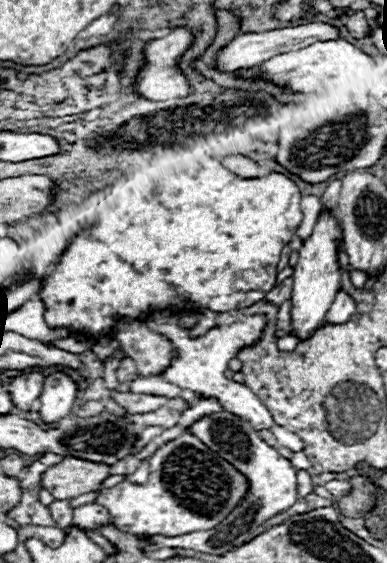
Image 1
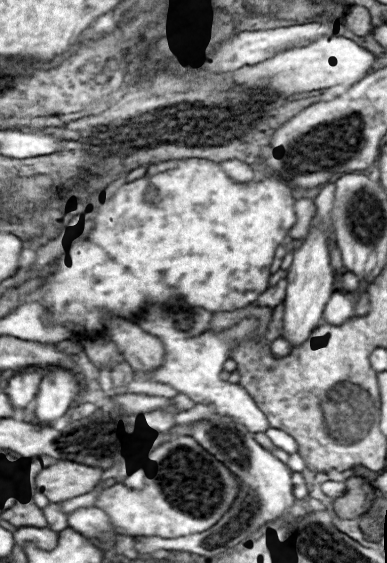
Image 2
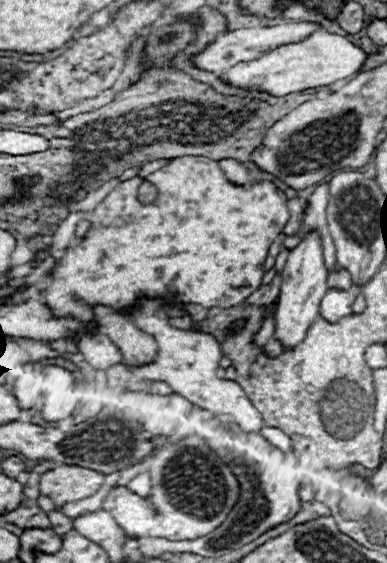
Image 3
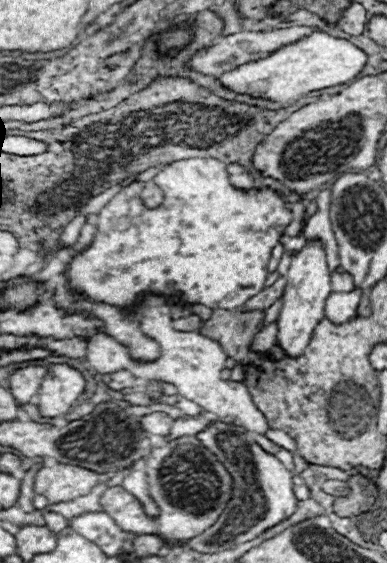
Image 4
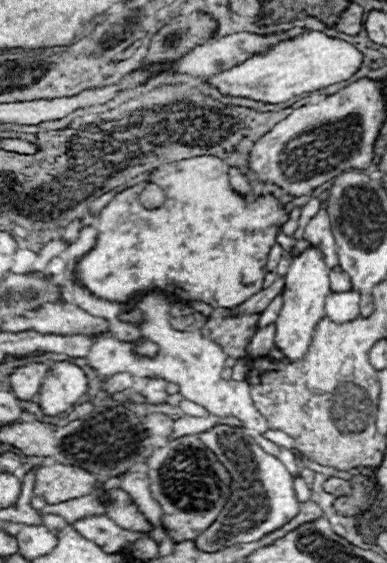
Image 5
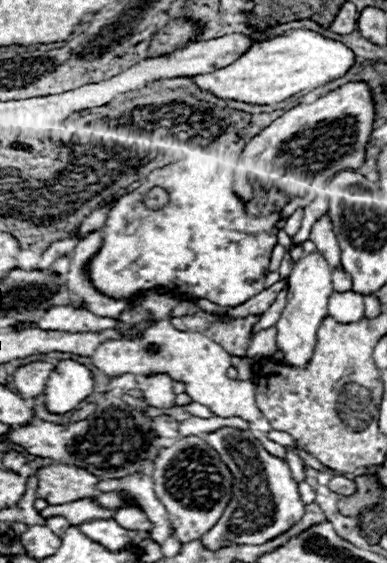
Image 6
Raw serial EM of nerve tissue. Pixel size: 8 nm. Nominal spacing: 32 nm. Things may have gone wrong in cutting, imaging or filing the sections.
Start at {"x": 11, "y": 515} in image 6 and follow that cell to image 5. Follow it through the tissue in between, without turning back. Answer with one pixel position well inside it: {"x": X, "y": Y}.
{"x": 22, "y": 512}

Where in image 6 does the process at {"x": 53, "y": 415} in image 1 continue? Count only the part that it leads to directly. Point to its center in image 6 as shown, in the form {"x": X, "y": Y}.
{"x": 71, "y": 382}

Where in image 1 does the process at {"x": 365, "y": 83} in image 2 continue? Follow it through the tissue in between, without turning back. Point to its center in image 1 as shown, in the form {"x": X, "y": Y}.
{"x": 349, "y": 132}

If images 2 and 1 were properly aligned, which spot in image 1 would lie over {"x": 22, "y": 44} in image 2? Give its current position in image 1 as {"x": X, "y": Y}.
{"x": 17, "y": 46}

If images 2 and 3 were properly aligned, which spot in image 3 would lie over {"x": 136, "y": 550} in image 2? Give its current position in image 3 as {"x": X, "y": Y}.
{"x": 141, "y": 552}

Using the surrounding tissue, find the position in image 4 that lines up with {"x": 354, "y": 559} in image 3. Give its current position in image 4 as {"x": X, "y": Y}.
{"x": 349, "y": 557}

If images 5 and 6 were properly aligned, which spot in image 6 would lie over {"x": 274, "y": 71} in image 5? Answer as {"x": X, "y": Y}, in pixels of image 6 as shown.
{"x": 270, "y": 70}

